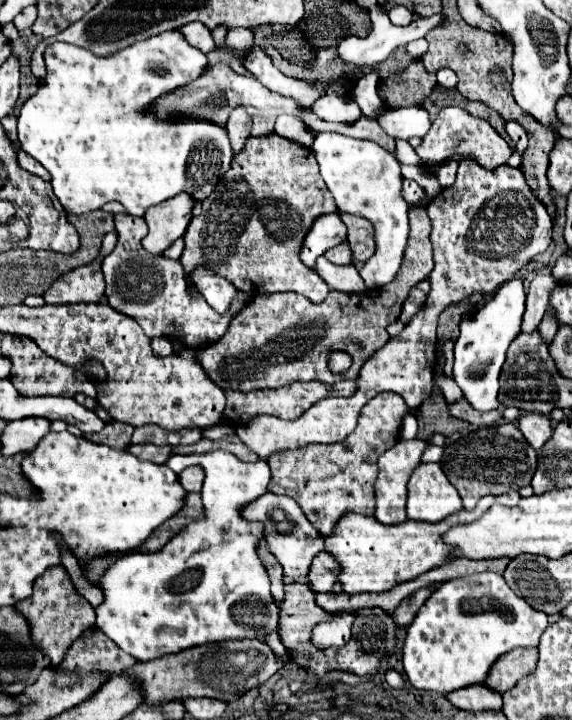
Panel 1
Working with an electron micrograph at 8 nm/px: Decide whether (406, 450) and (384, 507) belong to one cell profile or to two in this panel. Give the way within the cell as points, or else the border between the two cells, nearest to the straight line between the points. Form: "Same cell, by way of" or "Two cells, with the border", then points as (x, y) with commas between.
Same cell, by way of (395, 477)

